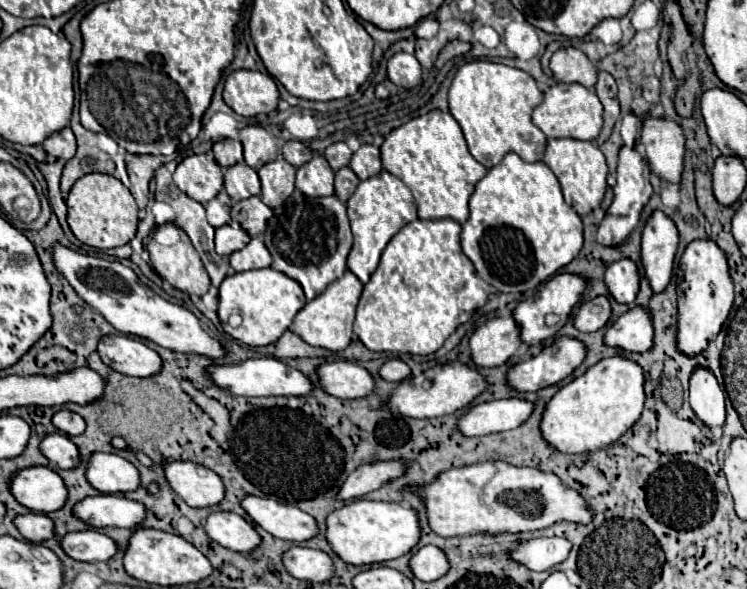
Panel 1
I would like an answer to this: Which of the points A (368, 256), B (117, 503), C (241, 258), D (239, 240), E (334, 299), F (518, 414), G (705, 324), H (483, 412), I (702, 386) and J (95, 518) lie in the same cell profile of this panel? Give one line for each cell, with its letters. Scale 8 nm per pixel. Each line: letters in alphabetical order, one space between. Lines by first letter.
A
B J
C
D
E
F H
G
I

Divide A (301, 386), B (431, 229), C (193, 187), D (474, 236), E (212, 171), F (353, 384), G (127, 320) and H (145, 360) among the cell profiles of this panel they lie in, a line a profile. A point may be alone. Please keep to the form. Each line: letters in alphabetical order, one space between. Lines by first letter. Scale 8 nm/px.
A
B
C E
D
F
G
H

